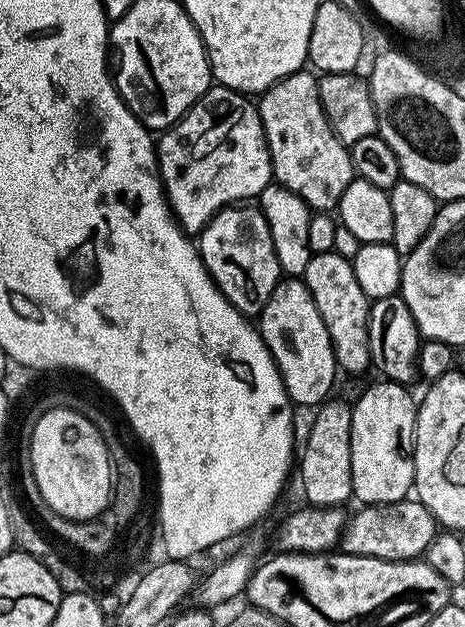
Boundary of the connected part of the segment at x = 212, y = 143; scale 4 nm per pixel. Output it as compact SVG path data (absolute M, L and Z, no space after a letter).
M221 84L207 90L207 93L201 98L191 110L180 120L175 122L170 129L162 134L163 137L157 141L157 160L159 163L159 179L163 182L163 191L167 195L167 201L171 205L171 211L175 214L176 221L188 235L198 235L202 233L204 227L211 221L211 216L218 213L219 210L227 208L229 205L238 205L240 203L250 202L258 198L259 193L266 185L272 184L271 176L271 156L267 150L267 140L263 134L263 124L259 118L259 110L256 102L250 96L235 93L232 89L227 89Z

